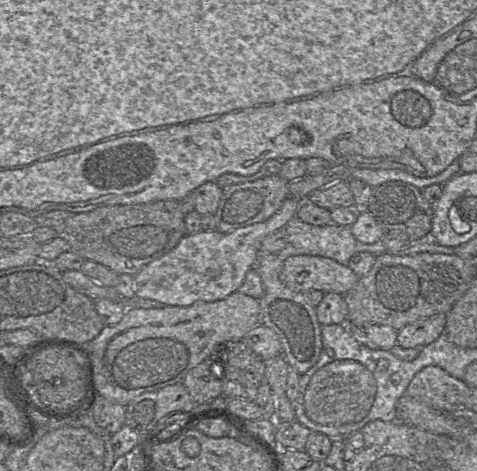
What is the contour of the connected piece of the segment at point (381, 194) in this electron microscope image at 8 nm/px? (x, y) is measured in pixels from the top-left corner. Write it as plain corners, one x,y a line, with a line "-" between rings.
388,181
373,188
370,201
365,208
386,231
399,231
407,234
413,242
432,236
434,208
422,195
421,190
402,181

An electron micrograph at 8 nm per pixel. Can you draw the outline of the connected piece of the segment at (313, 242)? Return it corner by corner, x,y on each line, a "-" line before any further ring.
295,216
284,228
288,233
288,242
285,248
277,254
282,261
291,256
311,255
330,258
340,264
347,265
350,258
356,253
370,252
375,256
382,253
388,253
381,241
373,244
364,244
358,241
353,236
349,226
340,226
336,224
315,226
305,223

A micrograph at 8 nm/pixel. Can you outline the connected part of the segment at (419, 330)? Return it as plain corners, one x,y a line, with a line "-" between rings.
440,313
419,320
397,331
396,345
402,348
426,346
445,331
446,313

